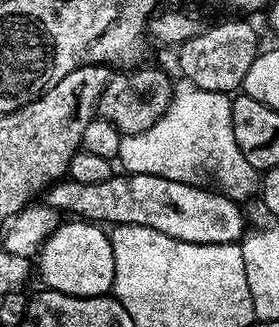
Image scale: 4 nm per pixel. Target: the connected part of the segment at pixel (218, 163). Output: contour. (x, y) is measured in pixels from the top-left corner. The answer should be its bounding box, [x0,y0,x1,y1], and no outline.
[117,79,259,203]

